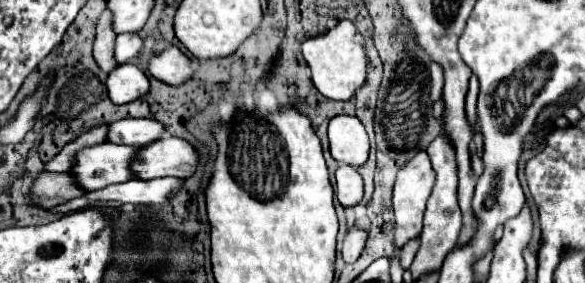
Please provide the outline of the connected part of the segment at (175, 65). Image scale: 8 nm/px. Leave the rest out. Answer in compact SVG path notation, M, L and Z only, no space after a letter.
M168 47L162 53L154 55L148 65L152 77L168 83L168 85L184 85L188 79L192 79L192 63L190 59L178 49L178 47Z

